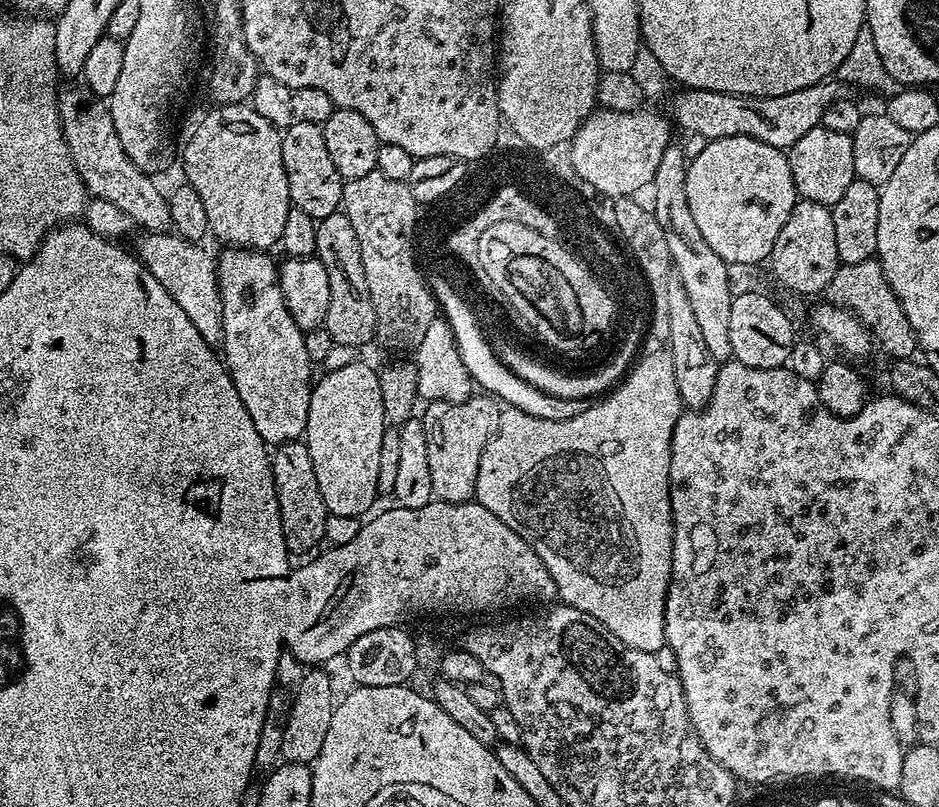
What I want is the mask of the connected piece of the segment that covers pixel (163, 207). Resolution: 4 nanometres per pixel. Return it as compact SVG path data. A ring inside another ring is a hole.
M77 86L68 88L59 93L56 108L60 112L60 125L66 138L66 146L70 150L70 158L78 170L78 174L84 183L84 189L88 191L89 197L106 202L114 202L118 210L127 214L133 225L141 224L144 232L166 232L172 227L170 222L170 206L167 195L155 184L149 173L142 171L122 150L122 142L118 142L118 130L116 129L116 118L113 109L107 99L95 96L89 88Z

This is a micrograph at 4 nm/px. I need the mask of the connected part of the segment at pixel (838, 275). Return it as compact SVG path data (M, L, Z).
M873 258L866 262L841 264L826 289L826 300L839 308L849 308L868 329L873 341L892 360L907 360L917 355L916 335L902 310L896 295L882 274L880 261Z

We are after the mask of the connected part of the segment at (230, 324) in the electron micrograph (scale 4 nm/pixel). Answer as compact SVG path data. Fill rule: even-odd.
M228 246L216 260L216 281L220 287L222 302L222 359L250 422L254 422L265 444L275 446L301 439L310 414L310 398L314 387L312 368L314 361L306 354L305 332L290 318L282 290L278 283L278 264L272 261L267 251Z

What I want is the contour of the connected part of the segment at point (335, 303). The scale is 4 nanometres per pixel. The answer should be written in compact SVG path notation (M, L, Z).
M342 210L322 218L316 225L316 233L318 242L315 257L322 262L322 266L326 266L326 274L330 278L330 310L326 310L323 327L334 344L363 349L363 344L373 343L376 335L376 316L362 268L358 234L354 234L354 225Z

